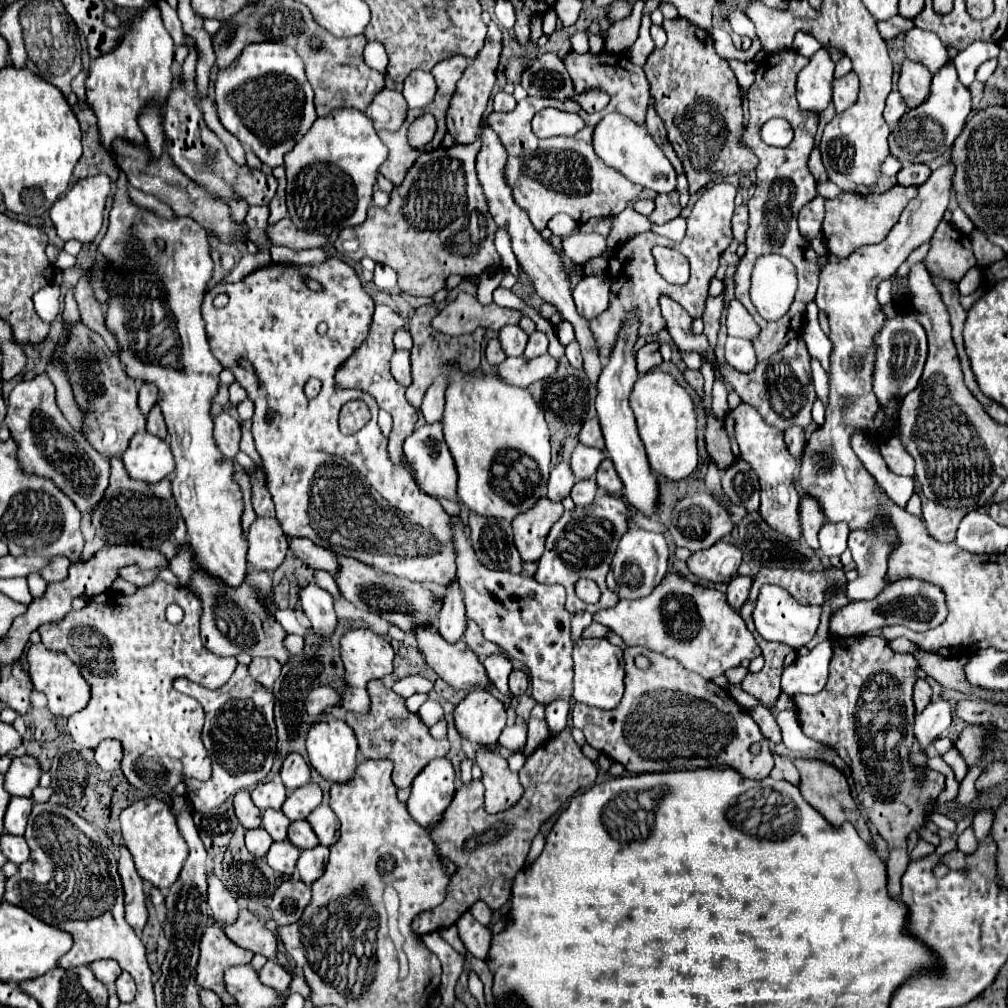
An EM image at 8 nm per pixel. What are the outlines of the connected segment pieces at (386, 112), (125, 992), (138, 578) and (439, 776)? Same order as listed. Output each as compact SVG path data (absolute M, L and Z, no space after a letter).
M382 89L372 103L366 109L366 115L374 121L374 127L386 129L386 131L396 131L404 119L406 119L406 103L404 103L404 95L400 91L394 89Z
M126 971L116 979L116 993L122 1003L130 1003L134 999L136 985L134 985L134 979Z
M130 565L130 567L122 567L122 569L118 571L118 577L120 577L120 579L124 579L124 581L130 581L130 583L134 583L136 587L150 585L150 583L156 579L156 575L158 575L158 569L142 571L142 569L134 567L134 565Z
M432 759L414 779L408 811L412 819L430 831L440 823L452 795L456 793L456 769L448 759Z

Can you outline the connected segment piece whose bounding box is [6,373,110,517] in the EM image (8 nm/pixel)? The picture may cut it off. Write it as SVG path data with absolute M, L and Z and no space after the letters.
M46 373L32 381L18 383L10 393L6 425L18 445L18 463L22 471L54 481L54 485L68 495L84 517L90 517L100 497L108 487L110 463L104 459L82 433L76 433L56 405L56 389Z

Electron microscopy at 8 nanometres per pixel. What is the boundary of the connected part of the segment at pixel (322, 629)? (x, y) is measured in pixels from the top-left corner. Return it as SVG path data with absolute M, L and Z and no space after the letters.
M312 583L312 585L302 587L300 601L302 601L302 609L306 617L312 623L312 631L318 637L332 637L336 631L336 623L338 623L332 595Z

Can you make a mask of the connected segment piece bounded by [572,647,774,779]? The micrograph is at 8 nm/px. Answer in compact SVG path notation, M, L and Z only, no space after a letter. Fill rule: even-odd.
M626 647L624 649L626 659L626 693L616 709L594 709L582 703L576 703L572 709L572 723L578 727L584 735L588 745L592 745L596 751L608 755L612 761L618 761L624 765L628 773L658 773L658 771L674 771L674 769L698 769L698 767L732 767L738 773L742 773L746 779L764 779L770 775L774 767L774 759L768 747L768 741L760 733L760 727L752 721L750 713L728 695L726 689L718 687L712 681L702 679L700 675L688 671L686 667L680 667L676 659L656 655L654 651L648 651L646 647ZM636 655L646 655L652 661L652 667L642 671L634 665ZM760 743L762 753L752 755L750 745Z

